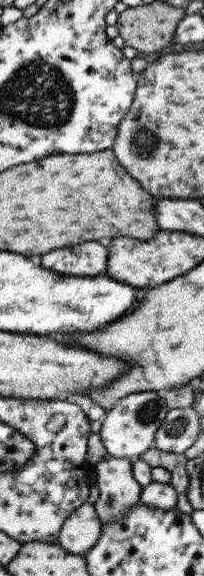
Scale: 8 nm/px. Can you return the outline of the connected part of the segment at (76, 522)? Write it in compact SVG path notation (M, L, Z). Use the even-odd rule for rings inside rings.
M86 501L69 515L61 527L56 544L72 555L84 555L99 540L101 522L94 505Z

